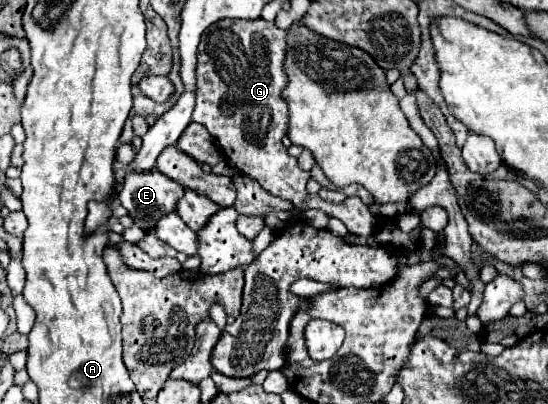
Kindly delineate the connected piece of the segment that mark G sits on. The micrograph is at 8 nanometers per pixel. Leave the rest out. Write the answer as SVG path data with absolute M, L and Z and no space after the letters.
M227 19L227 21L213 23L213 27L209 27L201 35L201 43L197 49L197 59L199 59L197 87L199 89L197 89L197 105L193 111L193 121L207 127L207 131L219 143L225 161L233 169L257 179L261 183L261 187L267 189L271 195L287 199L293 205L303 207L303 209L307 209L307 207L321 209L327 215L341 219L351 233L357 233L361 237L369 237L375 233L377 223L375 223L375 217L365 207L365 203L359 197L349 197L349 199L345 199L343 207L337 207L333 203L323 201L319 195L309 197L305 191L305 185L311 179L311 175L297 165L297 159L291 157L287 153L287 147L281 143L281 139L287 135L287 123L289 123L289 107L281 95L283 87L287 85L287 75L285 75L285 67L283 67L285 51L287 51L287 31L279 29L275 25L275 21Z

